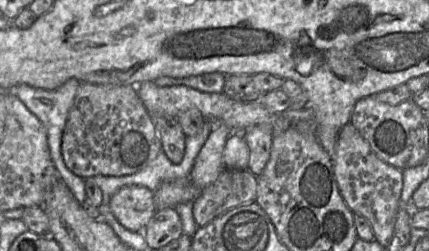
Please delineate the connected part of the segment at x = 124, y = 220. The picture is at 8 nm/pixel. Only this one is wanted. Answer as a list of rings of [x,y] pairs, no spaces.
[[[138,185],[120,188],[109,206],[118,222],[133,232],[143,232],[156,212],[154,192]]]

